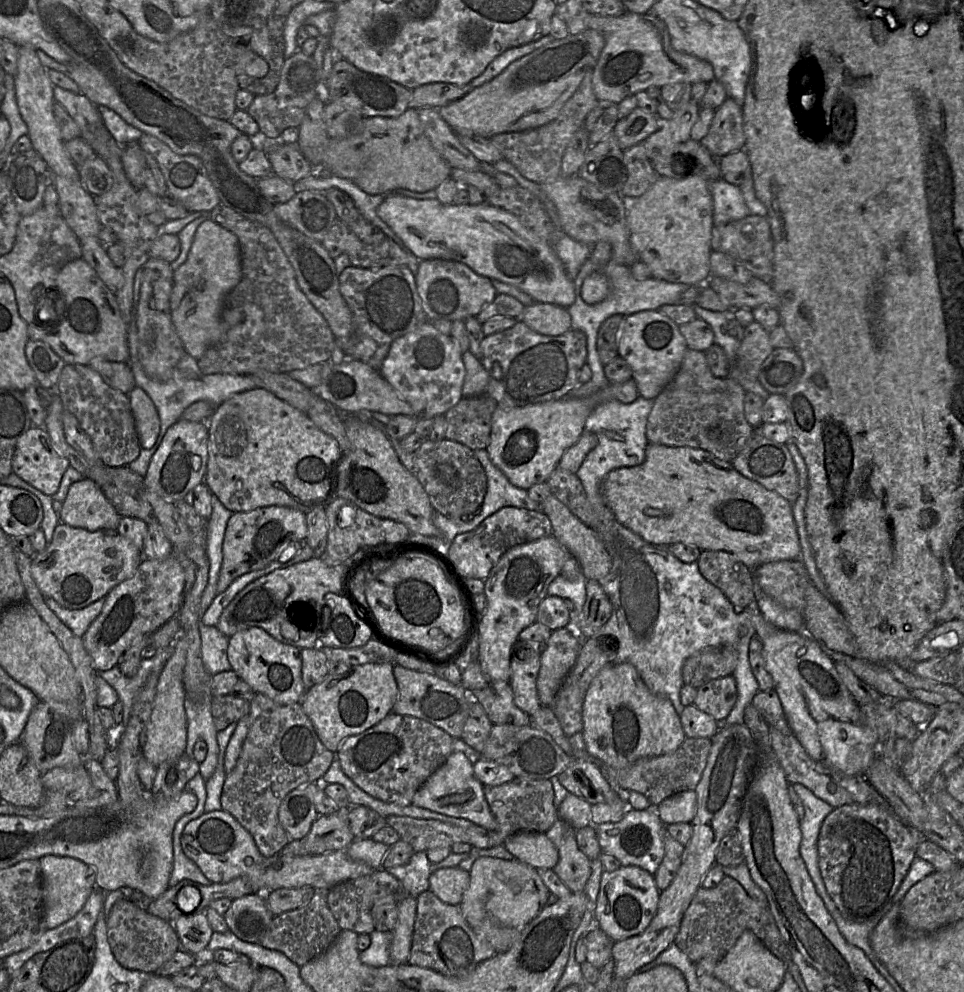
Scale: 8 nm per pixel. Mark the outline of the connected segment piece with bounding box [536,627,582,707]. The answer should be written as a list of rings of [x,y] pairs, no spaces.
[[[568,628],[552,631],[546,649],[541,653],[537,692],[542,706],[551,707],[565,678],[573,668],[582,641]]]

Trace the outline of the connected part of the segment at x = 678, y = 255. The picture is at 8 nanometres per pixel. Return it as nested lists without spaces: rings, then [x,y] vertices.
[[[691,175],[676,179],[659,176],[656,182],[639,198],[636,198],[626,213],[630,243],[638,261],[647,264],[651,276],[670,283],[689,286],[706,284],[710,273],[711,237],[713,229],[713,198],[708,188],[709,181],[702,176]]]

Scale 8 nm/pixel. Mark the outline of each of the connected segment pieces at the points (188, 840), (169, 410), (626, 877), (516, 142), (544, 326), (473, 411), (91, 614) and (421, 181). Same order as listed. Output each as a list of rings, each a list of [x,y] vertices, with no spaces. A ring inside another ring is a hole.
[[[222,809],[205,812],[189,821],[182,831],[180,841],[184,854],[212,883],[227,883],[237,877],[247,876],[258,886],[258,893],[254,894],[300,886],[330,890],[341,882],[370,875],[375,871],[366,863],[350,858],[344,850],[295,857],[291,861],[276,864],[278,856],[263,857],[252,835],[230,813]]]
[[[138,344],[136,345],[136,347],[137,347],[137,359],[133,360],[133,362],[129,362],[128,364],[131,366],[132,371],[134,373],[136,387],[142,388],[148,394],[148,396],[153,401],[160,418],[160,432],[153,447],[151,447],[150,449],[142,448],[140,451],[140,455],[137,457],[137,459],[135,459],[133,462],[127,465],[128,468],[130,468],[132,471],[144,477],[148,470],[151,458],[156,452],[156,450],[158,449],[158,447],[160,446],[165,433],[173,424],[175,424],[178,420],[181,419],[183,412],[189,406],[191,406],[193,403],[197,401],[207,401],[211,403],[216,409],[219,405],[221,405],[224,401],[231,398],[232,396],[238,393],[255,389],[257,388],[257,386],[255,385],[251,376],[238,375],[238,374],[204,374],[201,372],[197,360],[192,356],[190,356],[189,354],[185,354],[181,358],[178,365],[173,370],[172,376],[167,381],[158,381],[151,378],[143,369],[143,366],[139,359]]]
[[[621,865],[620,868],[615,871],[603,871],[599,895],[593,907],[595,924],[614,942],[638,935],[642,933],[652,921],[657,911],[660,892],[656,886],[654,875],[638,866]]]
[[[588,72],[555,119],[537,128],[496,134],[490,140],[527,179],[537,183],[553,181],[560,175],[562,158],[573,135],[584,127],[588,113],[599,103],[592,86],[592,72]]]
[[[534,302],[525,306],[519,319],[532,330],[547,336],[559,336],[571,328],[571,316],[566,307]]]
[[[488,394],[463,397],[445,414],[447,428],[445,439],[462,443],[472,450],[486,449],[491,441],[492,416],[498,404]]]
[[[44,598],[51,611],[78,637],[82,638],[92,621],[100,614],[104,598],[91,603],[82,609],[68,609],[53,598]]]
[[[408,108],[397,117],[364,117],[363,130],[343,139],[330,138],[325,146],[317,148],[302,148],[303,156],[312,164],[315,170],[327,170],[333,175],[354,182],[364,192],[370,195],[391,194],[398,189],[414,192],[435,190],[451,174],[448,162],[436,151],[425,134],[418,109]]]

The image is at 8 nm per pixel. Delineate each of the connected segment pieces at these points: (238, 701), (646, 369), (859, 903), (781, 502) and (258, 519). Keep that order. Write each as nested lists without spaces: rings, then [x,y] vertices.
[[[230,694],[212,696],[211,715],[217,731],[225,729],[231,723],[237,723],[250,712],[250,701]]]
[[[646,310],[626,316],[619,335],[618,353],[632,369],[639,396],[656,399],[677,373],[687,344],[679,326],[659,310]]]
[[[848,804],[836,807],[822,823],[818,841],[818,865],[826,890],[841,915],[863,923],[882,919],[906,876],[922,840],[917,830],[890,808]]]
[[[649,443],[646,447],[644,462],[637,466],[617,468],[609,472],[603,481],[602,492],[617,521],[651,544],[670,546],[682,543],[695,546],[701,551],[724,551],[734,555],[750,570],[771,562],[800,558],[801,548],[792,514],[792,505],[776,492],[767,490],[759,483],[741,475],[730,462],[720,460],[707,451],[692,447],[670,447]]]
[[[267,506],[251,511],[233,512],[223,537],[217,593],[227,589],[236,578],[277,561],[290,542],[305,542],[307,533],[306,514],[290,507]]]

